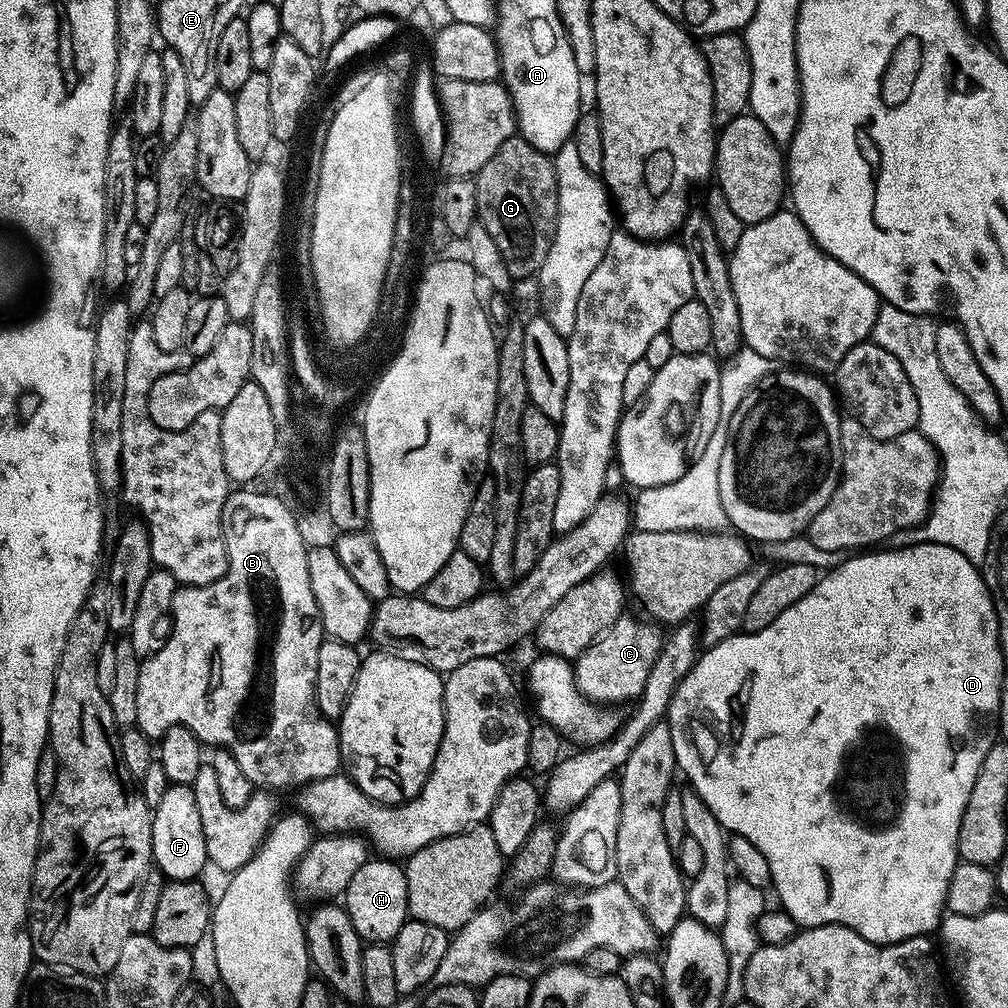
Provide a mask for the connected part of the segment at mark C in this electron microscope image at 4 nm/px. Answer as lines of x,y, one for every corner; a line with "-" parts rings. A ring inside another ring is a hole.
625,614
614,622
614,626
607,628
585,652
574,661
575,679
577,690
589,700
595,701
600,706
621,706
629,700
635,701
644,693
646,678
650,678
650,670
664,645
665,633
659,623
651,619
635,620
631,614

